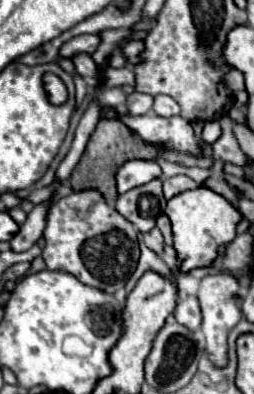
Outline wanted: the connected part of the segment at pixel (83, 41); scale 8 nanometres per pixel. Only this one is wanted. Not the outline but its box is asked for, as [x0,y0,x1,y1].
[60,35,100,59]

